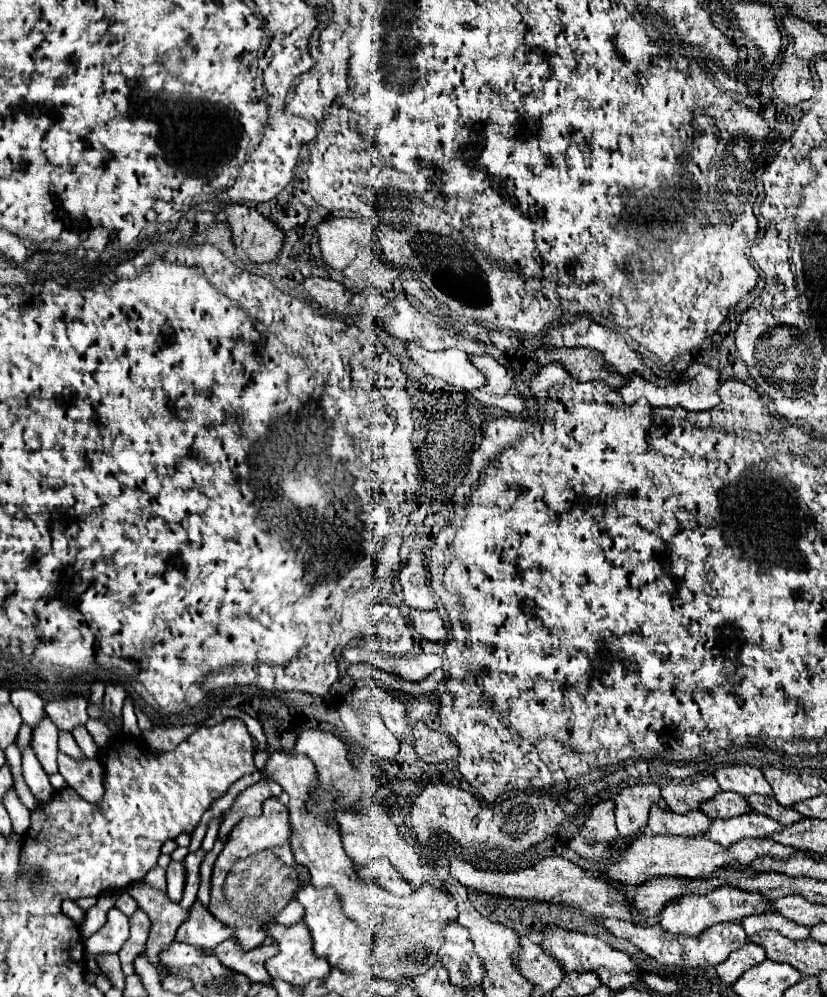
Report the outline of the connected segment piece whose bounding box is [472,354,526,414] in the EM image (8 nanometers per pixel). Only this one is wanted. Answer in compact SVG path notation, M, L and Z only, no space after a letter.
M476 356L476 368L486 374L488 384L472 392L472 396L484 406L500 408L508 414L522 414L526 410L524 396L516 390L516 384L508 370L492 356Z

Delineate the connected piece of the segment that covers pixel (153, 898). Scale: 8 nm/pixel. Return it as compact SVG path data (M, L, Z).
M136 882L128 888L128 894L138 902L138 906L152 918L152 930L146 944L146 956L156 966L160 978L166 978L170 970L160 962L160 952L174 942L176 930L180 924L188 920L188 912L182 910L176 902L168 900L166 894L144 886L144 882Z

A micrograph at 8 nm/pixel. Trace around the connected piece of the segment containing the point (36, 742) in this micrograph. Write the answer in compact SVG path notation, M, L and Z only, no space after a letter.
M44 714L44 718L40 720L40 724L34 728L32 746L36 750L36 756L40 758L46 774L58 772L58 764L56 764L56 754L58 754L58 728L48 718L48 714Z

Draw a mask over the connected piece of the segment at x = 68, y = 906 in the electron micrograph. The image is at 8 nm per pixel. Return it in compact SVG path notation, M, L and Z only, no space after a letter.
M64 900L62 912L66 916L70 916L72 920L76 920L76 922L84 922L84 916L86 916L86 910L82 910L74 900Z

